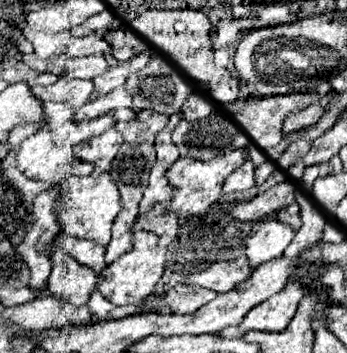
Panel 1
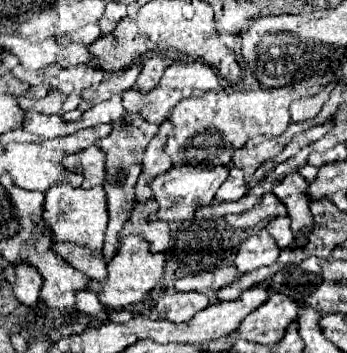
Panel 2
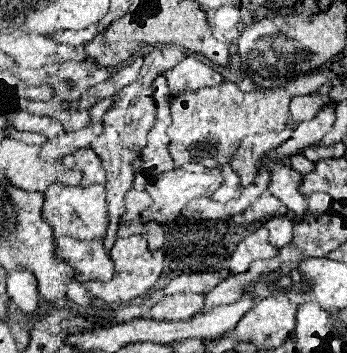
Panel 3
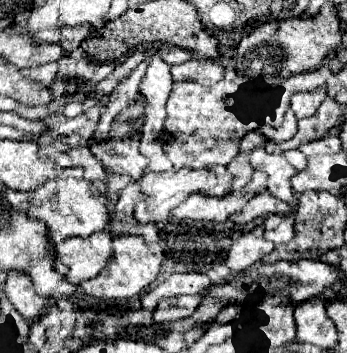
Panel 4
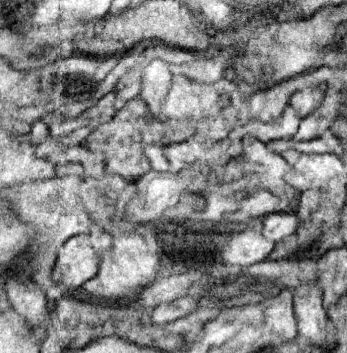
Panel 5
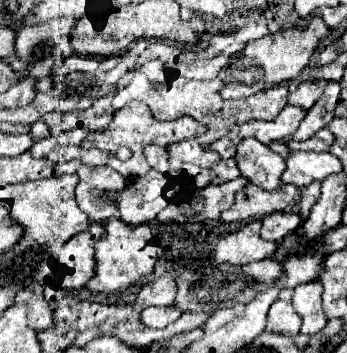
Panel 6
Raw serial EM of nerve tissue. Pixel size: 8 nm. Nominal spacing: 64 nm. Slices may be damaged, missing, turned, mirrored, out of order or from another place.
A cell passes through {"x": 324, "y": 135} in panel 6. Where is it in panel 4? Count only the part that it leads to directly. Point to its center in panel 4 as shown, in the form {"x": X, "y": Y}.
{"x": 331, "y": 144}

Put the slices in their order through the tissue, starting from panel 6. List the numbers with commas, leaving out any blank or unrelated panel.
6, 5, 4, 3, 2, 1

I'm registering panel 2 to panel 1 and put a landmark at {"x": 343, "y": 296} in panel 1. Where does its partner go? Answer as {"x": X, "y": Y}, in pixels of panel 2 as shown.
{"x": 335, "y": 306}

